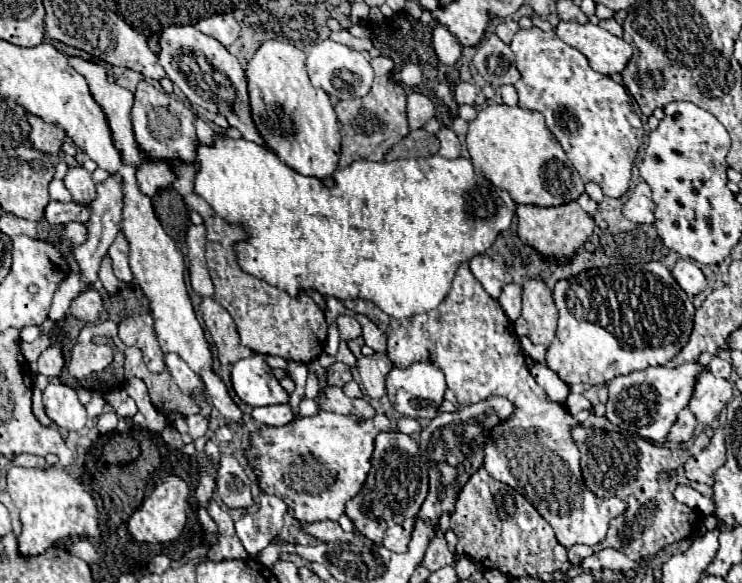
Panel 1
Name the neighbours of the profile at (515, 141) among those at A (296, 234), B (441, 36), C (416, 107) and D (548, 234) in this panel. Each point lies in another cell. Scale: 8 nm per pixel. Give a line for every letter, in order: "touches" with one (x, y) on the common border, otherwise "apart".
A: touches (491, 182)
B: apart
C: apart
D: touches (545, 206)

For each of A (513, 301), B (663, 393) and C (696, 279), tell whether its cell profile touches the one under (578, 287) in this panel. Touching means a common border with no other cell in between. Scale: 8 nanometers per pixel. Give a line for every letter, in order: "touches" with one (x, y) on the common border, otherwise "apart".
A: apart
B: touches (634, 370)
C: touches (679, 286)

